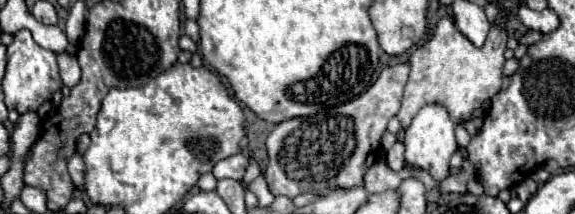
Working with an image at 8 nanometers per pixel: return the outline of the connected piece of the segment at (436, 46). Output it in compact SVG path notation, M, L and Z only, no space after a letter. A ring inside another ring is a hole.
M441 18L435 34L425 42L421 48L417 48L411 58L411 72L409 82L405 86L403 104L397 114L401 120L401 126L407 128L415 114L425 104L443 104L447 106L451 120L465 122L469 120L471 112L479 108L485 100L495 96L501 90L503 82L503 64L505 64L505 50L507 50L507 30L501 26L491 26L489 36L481 48L475 48L455 26L451 18Z

